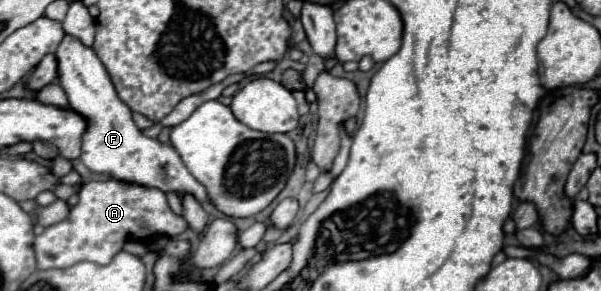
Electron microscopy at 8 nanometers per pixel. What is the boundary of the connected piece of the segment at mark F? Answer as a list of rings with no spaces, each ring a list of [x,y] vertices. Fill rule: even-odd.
[[[64,36],[56,50],[58,58],[58,80],[64,88],[70,106],[78,110],[78,114],[86,114],[90,126],[82,136],[82,156],[80,160],[98,174],[108,174],[114,180],[158,188],[164,194],[174,192],[180,198],[192,194],[198,202],[208,202],[204,186],[186,170],[180,154],[160,140],[144,136],[132,120],[132,110],[120,102],[112,80],[98,60],[96,52],[84,46],[74,36]]]

